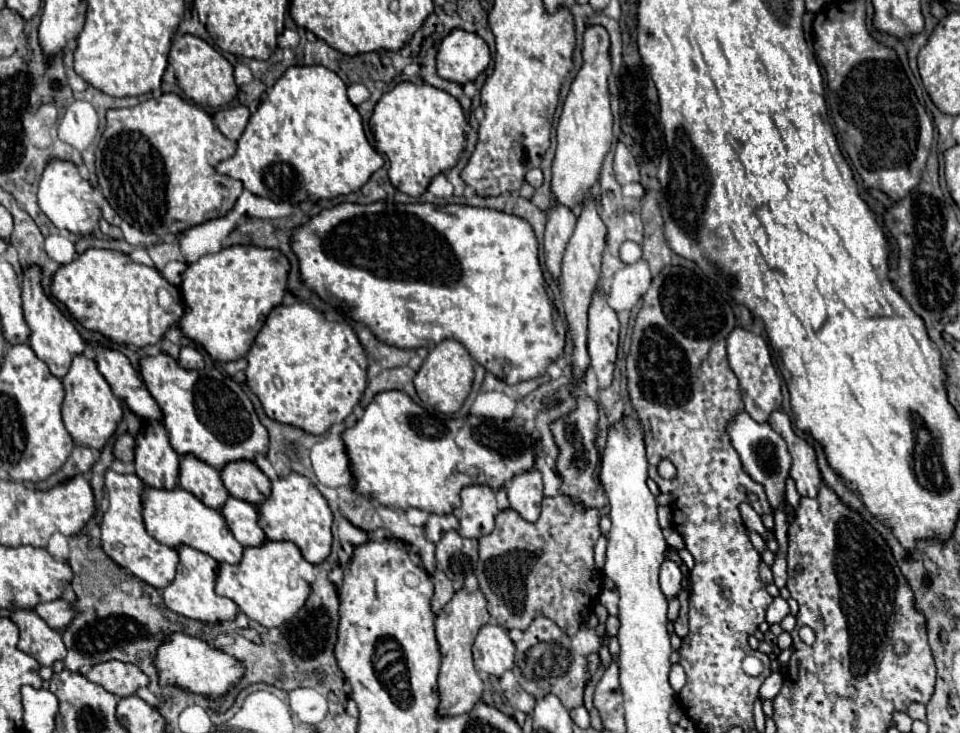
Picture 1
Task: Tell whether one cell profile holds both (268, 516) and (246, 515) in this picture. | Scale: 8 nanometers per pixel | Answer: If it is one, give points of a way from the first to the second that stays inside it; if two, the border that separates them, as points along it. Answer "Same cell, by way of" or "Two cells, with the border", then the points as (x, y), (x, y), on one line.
Two cells, with the border (254, 505), (258, 513), (259, 527), (261, 527), (261, 529), (265, 532), (266, 538)

